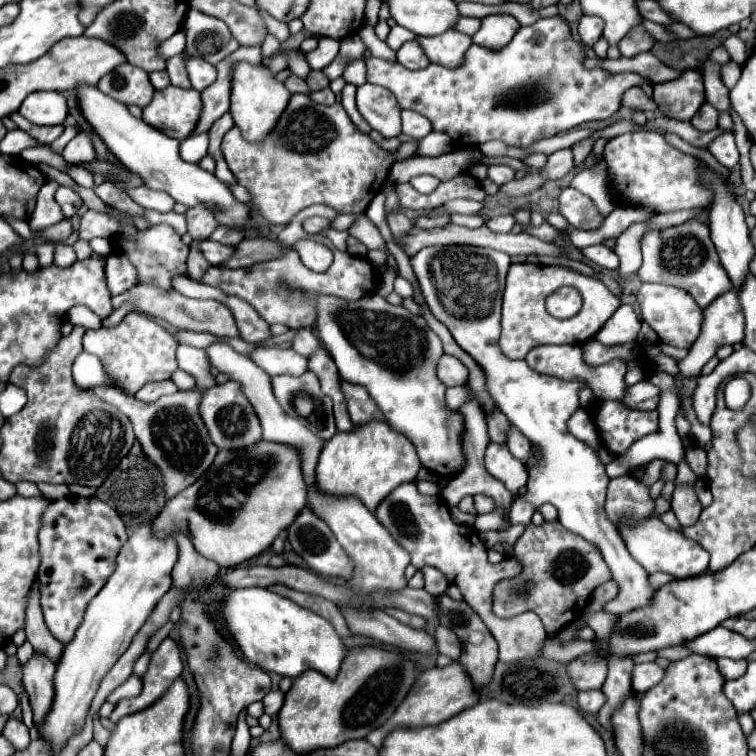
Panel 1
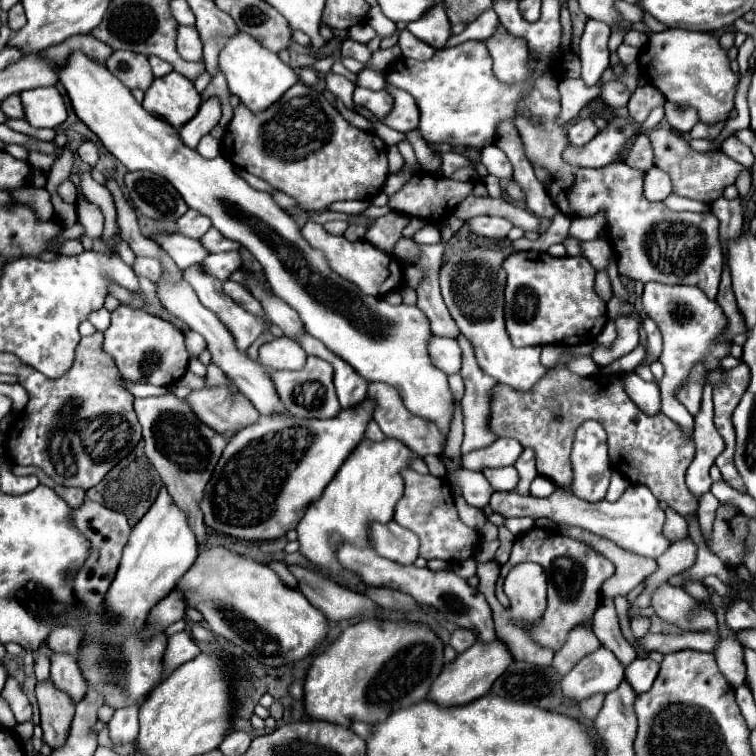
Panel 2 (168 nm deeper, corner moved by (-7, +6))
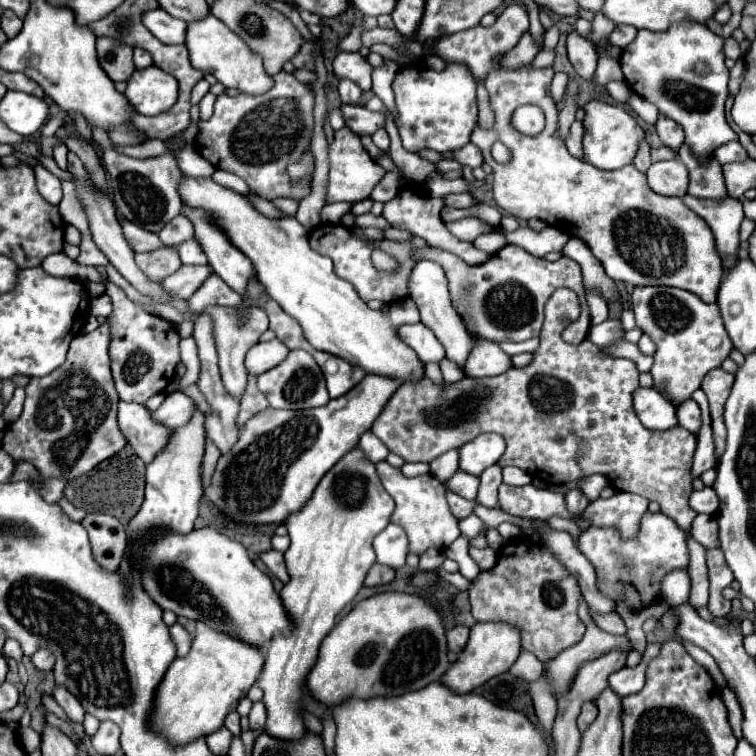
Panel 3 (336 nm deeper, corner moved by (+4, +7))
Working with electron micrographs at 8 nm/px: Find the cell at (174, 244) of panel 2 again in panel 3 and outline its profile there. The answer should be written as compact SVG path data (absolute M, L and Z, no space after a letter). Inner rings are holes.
M120 220L120 224L122 224L124 236L126 236L126 240L128 240L128 244L132 246L134 252L152 252L152 250L158 250L160 246L166 246L166 244L160 242L158 234L144 230L144 228L136 226L134 222Z

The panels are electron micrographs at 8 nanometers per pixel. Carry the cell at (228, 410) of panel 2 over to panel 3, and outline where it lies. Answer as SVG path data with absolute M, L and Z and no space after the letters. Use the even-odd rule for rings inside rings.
M172 392L166 396L162 406L152 414L164 426L180 428L180 426L186 426L190 422L190 418L194 416L196 410L198 410L198 406L190 396L186 396L184 392Z

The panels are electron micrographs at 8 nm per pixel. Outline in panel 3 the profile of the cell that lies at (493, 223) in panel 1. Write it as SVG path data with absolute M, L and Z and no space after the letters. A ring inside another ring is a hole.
M474 216L460 218L456 222L448 222L446 226L458 240L464 240L464 242L474 242L480 234L486 234L486 232L490 232L494 228L492 224L486 224L484 220L474 218Z

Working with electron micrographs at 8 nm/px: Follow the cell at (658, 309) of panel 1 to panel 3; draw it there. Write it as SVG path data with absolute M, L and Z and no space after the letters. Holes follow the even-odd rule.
M644 286L632 292L632 310L636 324L658 346L654 354L654 366L650 370L654 388L670 402L678 404L690 398L700 388L702 378L722 364L734 348L724 322L720 318L718 304L706 304L696 294L668 286Z

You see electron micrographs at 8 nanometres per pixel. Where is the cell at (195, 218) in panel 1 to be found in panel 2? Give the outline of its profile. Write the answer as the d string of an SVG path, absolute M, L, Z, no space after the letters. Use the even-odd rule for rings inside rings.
M189 209L177 221L177 233L191 237L191 239L201 239L207 233L209 227L211 227L211 221L205 215L201 215L199 211L193 211L193 209Z

